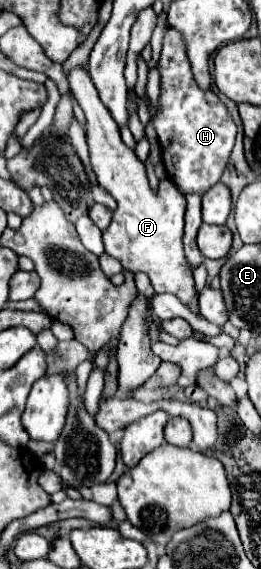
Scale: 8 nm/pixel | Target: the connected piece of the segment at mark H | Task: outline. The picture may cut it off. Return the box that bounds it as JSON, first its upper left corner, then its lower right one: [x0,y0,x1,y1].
[153,27,237,195]

